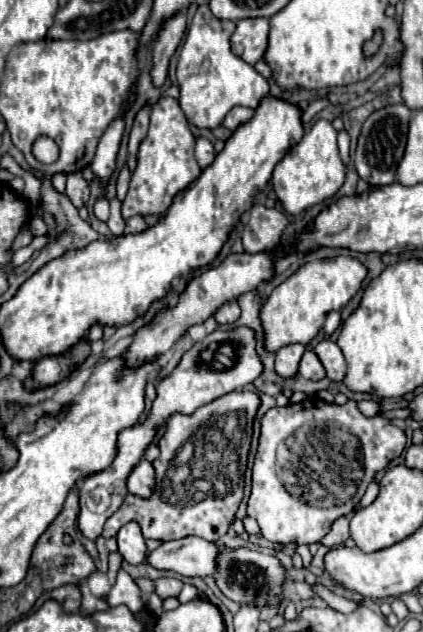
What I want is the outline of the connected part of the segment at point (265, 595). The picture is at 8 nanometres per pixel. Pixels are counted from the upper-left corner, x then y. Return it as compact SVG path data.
M227 548L225 554L217 558L215 582L219 590L237 604L247 604L257 608L277 606L281 602L281 594L287 578L289 578L287 568L273 554L261 554L249 548Z

